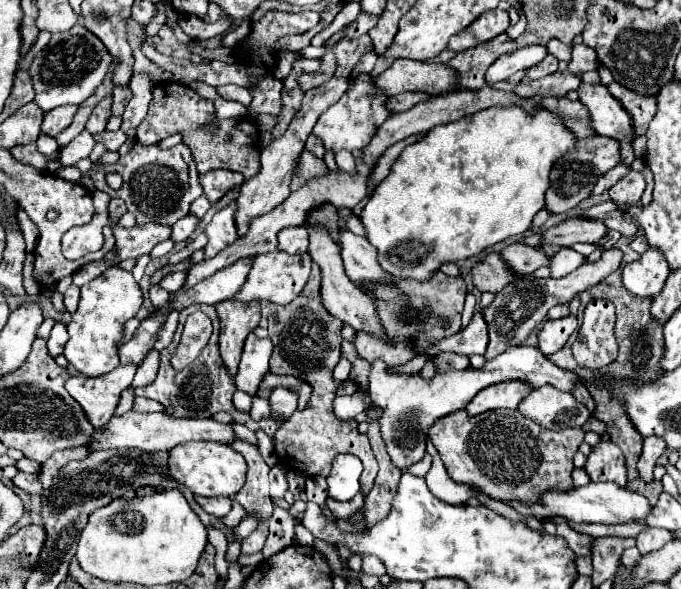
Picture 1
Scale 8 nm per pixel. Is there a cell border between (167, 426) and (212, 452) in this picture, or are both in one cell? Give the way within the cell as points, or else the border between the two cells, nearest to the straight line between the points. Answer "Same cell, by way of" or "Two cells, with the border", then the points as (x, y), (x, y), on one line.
Two cells, with the border (169, 451), (173, 449), (173, 447), (177, 447), (177, 445), (182, 445), (183, 443), (188, 443), (189, 441), (204, 441), (230, 444)

